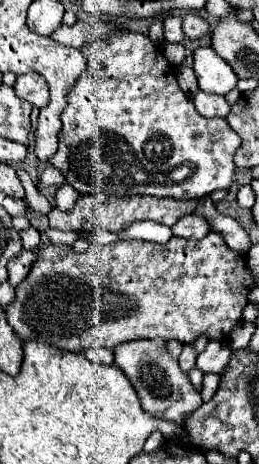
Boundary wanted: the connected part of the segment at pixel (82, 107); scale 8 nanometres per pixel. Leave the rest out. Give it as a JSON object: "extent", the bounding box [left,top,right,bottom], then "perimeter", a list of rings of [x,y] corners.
{"extent":[47,31,241,199],"perimeter":[[[125,31],[83,45],[81,51],[87,57],[87,69],[67,91],[67,107],[61,113],[63,129],[59,133],[59,149],[47,159],[77,193],[195,199],[219,189],[231,189],[237,169],[233,153],[239,149],[241,137],[225,119],[205,119],[197,113],[191,97],[177,83],[175,67],[147,35]]]}

